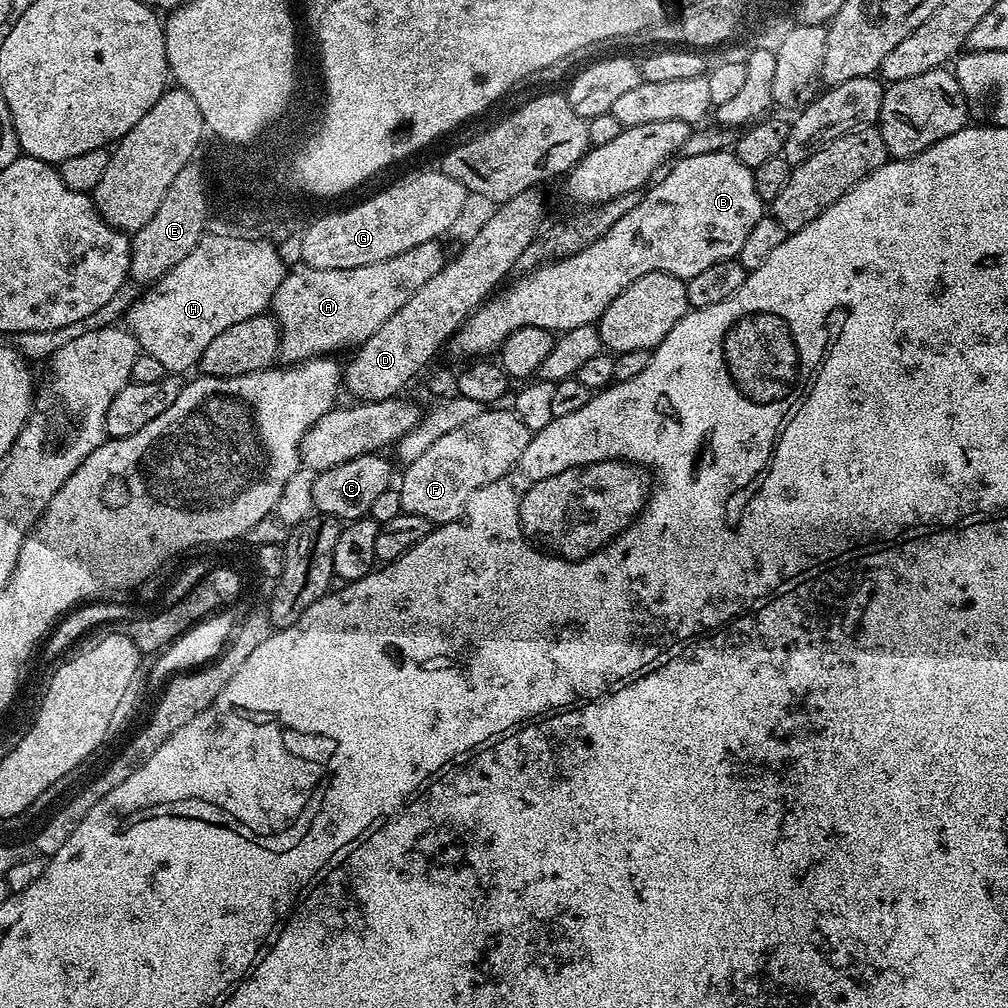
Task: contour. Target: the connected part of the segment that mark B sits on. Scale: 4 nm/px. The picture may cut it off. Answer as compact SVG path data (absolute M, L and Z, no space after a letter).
M732 150L697 156L681 155L659 177L660 184L653 183L641 195L638 206L622 214L622 218L618 218L618 222L614 222L614 226L610 226L610 230L606 230L602 238L578 250L576 254L563 256L560 260L550 260L547 264L520 274L524 276L517 275L503 291L485 300L452 335L450 349L456 356L488 358L499 353L506 338L510 338L510 334L514 334L514 330L519 328L538 326L547 332L559 334L574 330L574 326L596 324L606 306L610 306L610 302L614 302L614 298L618 298L618 294L622 294L626 286L646 274L665 272L687 282L694 278L694 274L714 266L714 262L737 259L742 250L742 242L746 242L746 234L750 234L752 227L766 212L765 201L760 199L752 174L753 169L742 166Z

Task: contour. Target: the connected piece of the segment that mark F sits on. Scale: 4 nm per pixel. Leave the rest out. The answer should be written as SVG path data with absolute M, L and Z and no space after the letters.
M492 406L483 410L478 418L473 418L470 422L465 422L456 430L451 430L448 434L427 447L425 451L414 462L410 462L403 469L404 477L399 477L398 487L402 498L402 513L426 518L429 525L439 526L449 524L461 519L464 515L464 508L468 504L470 494L498 478L502 478L506 473L512 471L512 467L522 458L522 450L532 441L534 433L517 418L515 411L504 409L504 406Z

